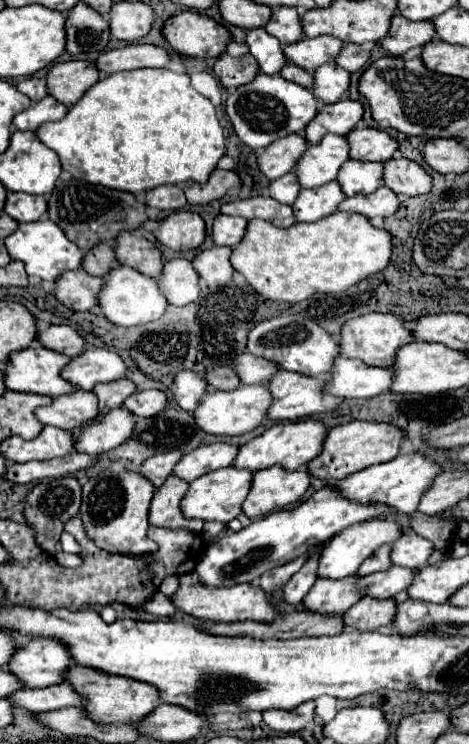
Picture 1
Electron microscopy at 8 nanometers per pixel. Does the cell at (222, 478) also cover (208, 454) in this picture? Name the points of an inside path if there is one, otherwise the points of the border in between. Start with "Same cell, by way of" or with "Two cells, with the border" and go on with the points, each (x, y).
Two cells, with the border (189, 484), (200, 479), (203, 475), (209, 474), (211, 471), (232, 466)

